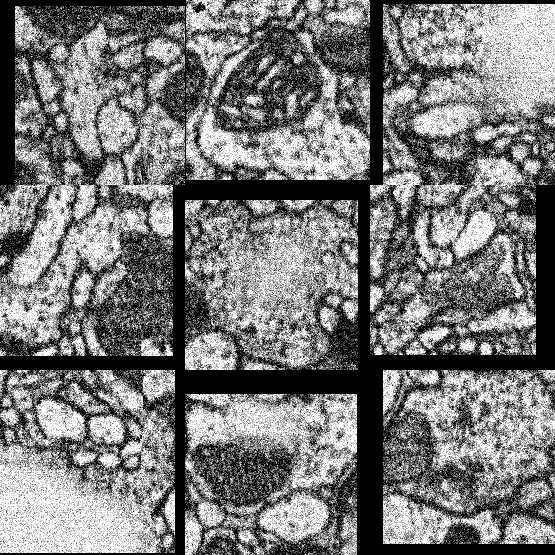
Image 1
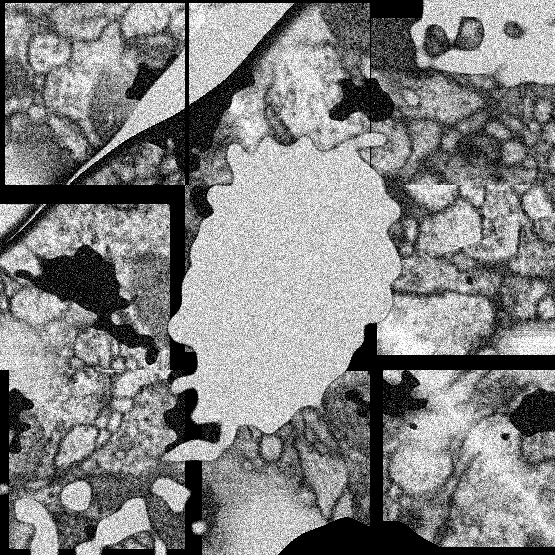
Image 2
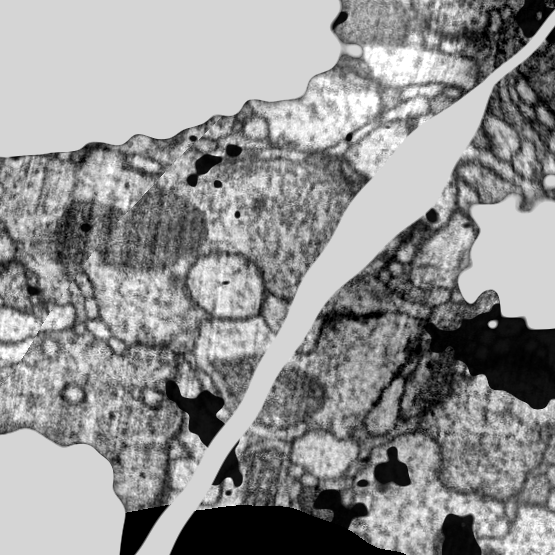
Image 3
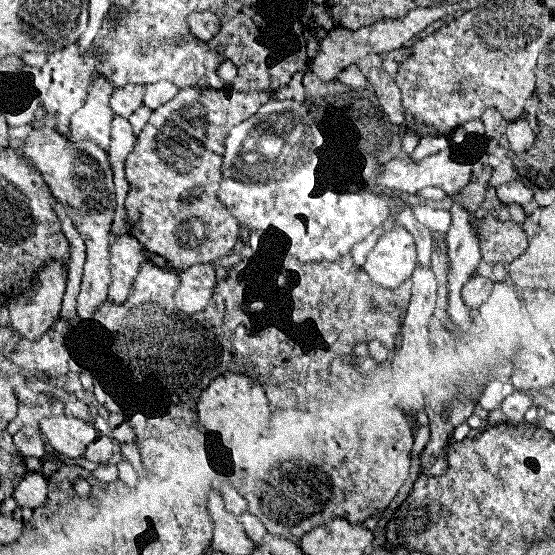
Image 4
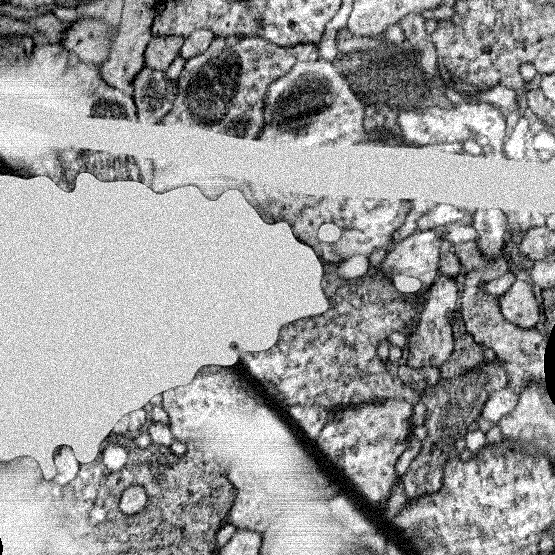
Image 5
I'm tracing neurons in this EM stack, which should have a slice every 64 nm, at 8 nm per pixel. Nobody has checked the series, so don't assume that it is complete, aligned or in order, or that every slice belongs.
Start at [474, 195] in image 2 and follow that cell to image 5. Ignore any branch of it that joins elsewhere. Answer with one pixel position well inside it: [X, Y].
[449, 264]

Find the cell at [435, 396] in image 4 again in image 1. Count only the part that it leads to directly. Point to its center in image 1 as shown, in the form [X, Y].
[472, 287]

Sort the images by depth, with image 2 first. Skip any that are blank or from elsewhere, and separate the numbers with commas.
2, 3, 5, 4, 1

